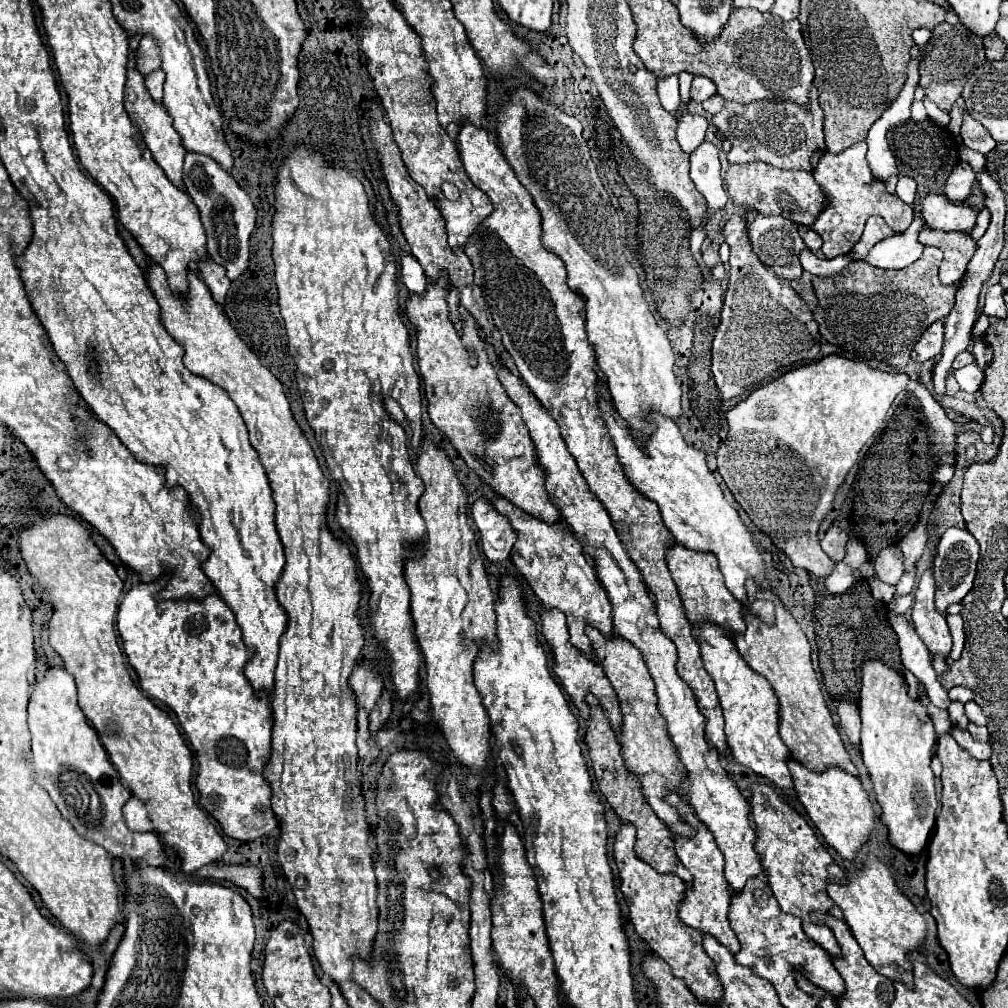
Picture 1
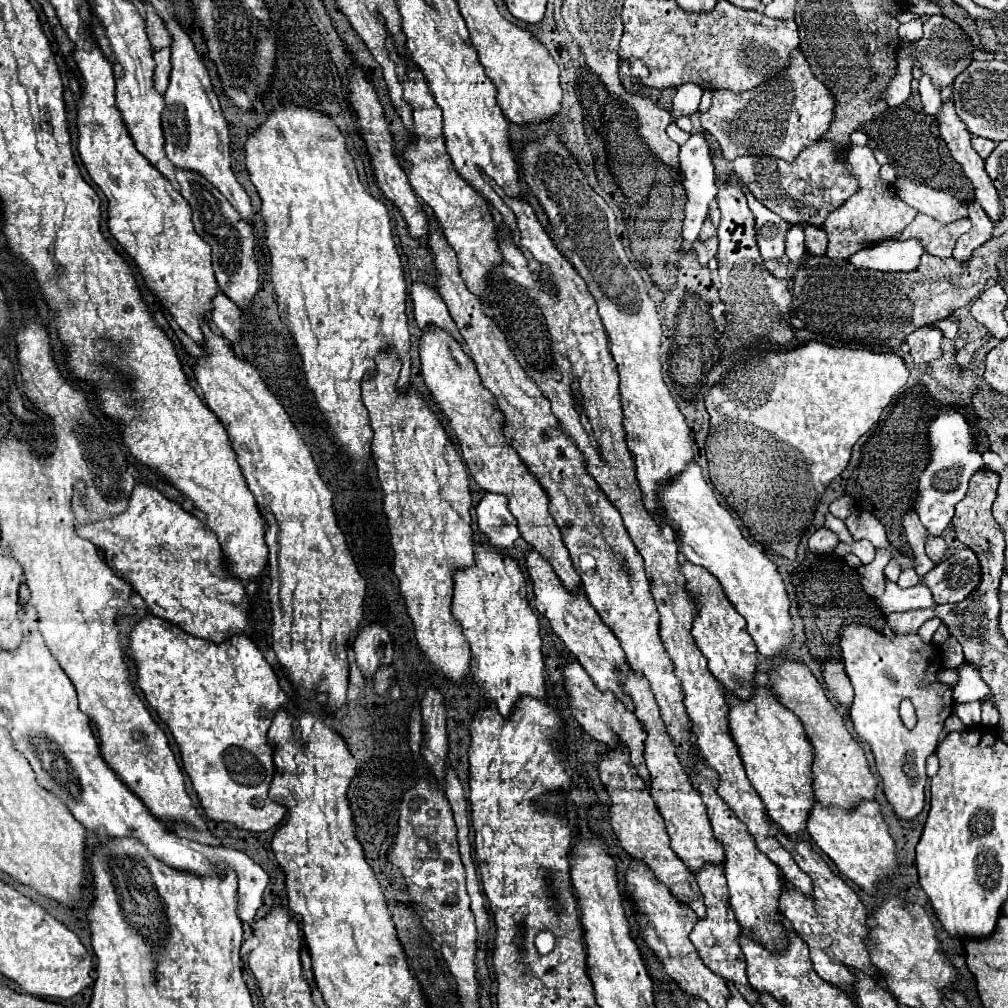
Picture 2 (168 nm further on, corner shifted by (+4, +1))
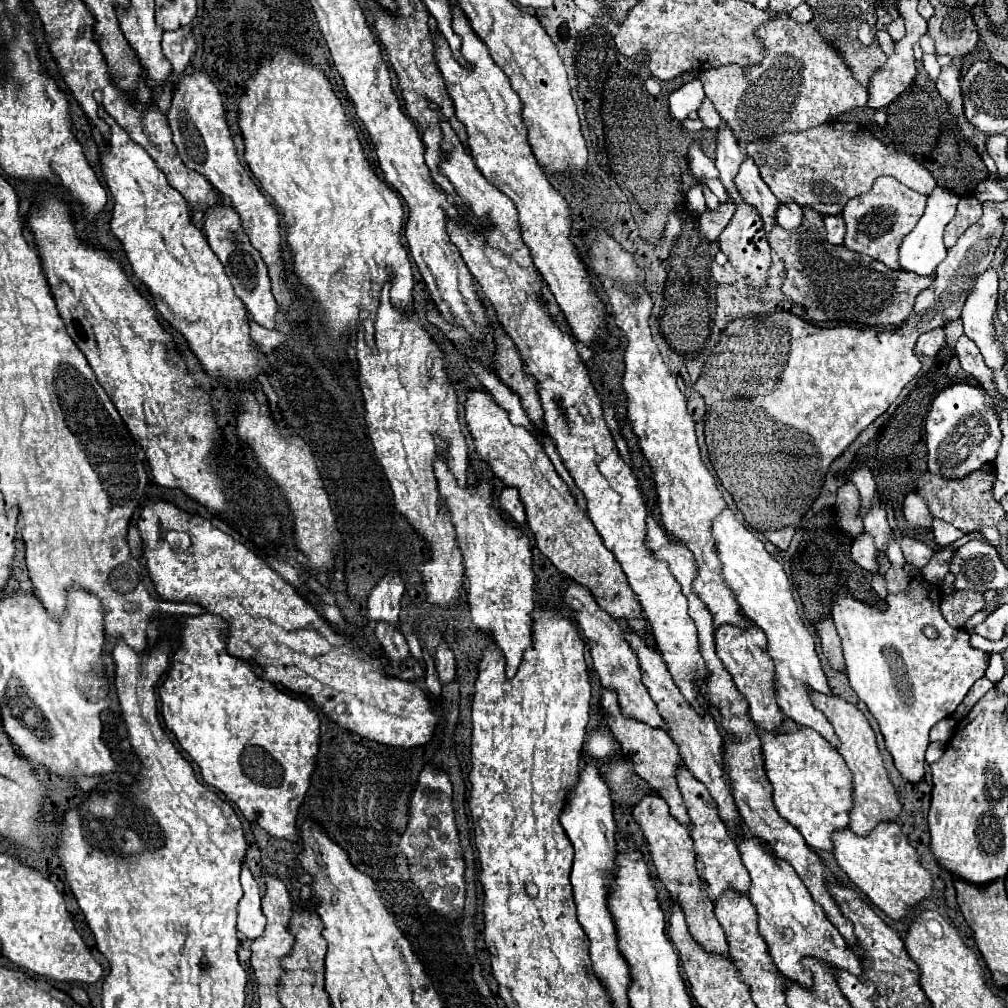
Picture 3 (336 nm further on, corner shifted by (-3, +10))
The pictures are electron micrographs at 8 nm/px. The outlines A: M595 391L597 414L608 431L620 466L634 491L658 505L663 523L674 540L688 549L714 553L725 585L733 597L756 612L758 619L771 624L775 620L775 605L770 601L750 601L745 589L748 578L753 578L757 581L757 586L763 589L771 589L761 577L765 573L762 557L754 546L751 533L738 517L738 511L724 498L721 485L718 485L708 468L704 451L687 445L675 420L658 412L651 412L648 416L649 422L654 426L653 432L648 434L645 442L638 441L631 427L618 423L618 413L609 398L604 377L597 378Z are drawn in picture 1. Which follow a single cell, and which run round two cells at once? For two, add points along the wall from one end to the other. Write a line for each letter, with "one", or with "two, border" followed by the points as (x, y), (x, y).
A: one

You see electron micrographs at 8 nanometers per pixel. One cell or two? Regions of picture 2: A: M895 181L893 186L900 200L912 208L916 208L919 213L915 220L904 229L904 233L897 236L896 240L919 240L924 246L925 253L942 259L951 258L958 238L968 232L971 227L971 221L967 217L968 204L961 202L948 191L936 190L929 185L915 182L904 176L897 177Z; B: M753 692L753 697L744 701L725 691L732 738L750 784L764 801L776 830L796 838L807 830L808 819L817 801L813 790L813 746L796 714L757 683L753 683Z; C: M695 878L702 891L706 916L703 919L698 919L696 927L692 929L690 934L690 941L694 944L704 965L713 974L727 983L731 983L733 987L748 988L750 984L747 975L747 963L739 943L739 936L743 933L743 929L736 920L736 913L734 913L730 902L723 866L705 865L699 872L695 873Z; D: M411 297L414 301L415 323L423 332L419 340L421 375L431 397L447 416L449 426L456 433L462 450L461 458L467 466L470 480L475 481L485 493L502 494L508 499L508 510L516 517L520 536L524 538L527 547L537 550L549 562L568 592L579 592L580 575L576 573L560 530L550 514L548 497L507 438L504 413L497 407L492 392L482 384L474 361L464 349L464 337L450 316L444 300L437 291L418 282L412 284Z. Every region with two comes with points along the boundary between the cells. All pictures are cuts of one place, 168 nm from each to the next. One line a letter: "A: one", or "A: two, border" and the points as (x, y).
A: two, border (919, 214), (930, 215), (942, 223), (966, 217)
B: one
C: one
D: two, border (423, 333), (429, 327), (443, 329), (463, 348)

